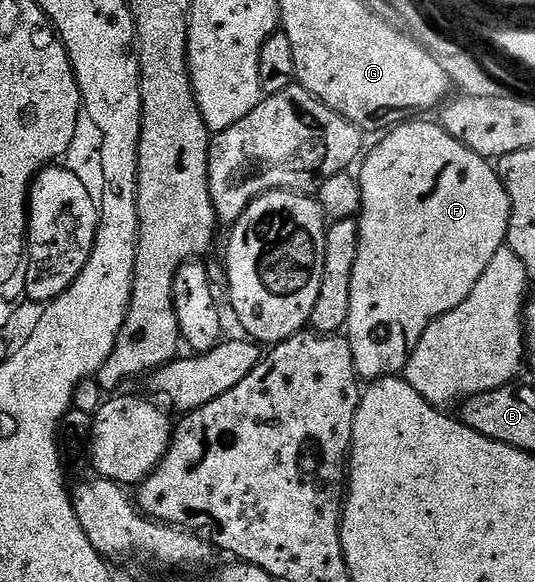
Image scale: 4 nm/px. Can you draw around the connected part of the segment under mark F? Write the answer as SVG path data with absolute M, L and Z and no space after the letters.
M430 119L420 120L424 121L406 121L394 130L390 129L383 142L365 154L366 162L365 157L361 162L362 173L357 174L358 186L362 189L362 208L356 218L360 235L360 255L356 255L356 263L352 267L352 307L348 307L348 323L344 333L352 347L354 370L366 383L401 374L406 368L411 351L416 343L420 343L420 335L428 331L428 327L437 317L448 315L448 311L460 307L460 303L464 303L464 299L472 295L472 287L480 283L480 275L484 275L488 263L492 263L496 256L496 251L506 245L510 200L508 191L498 178L497 168L487 158L476 155L476 151L472 151L464 143L452 139L452 135L448 135L448 131L441 124L434 122L433 125Z

